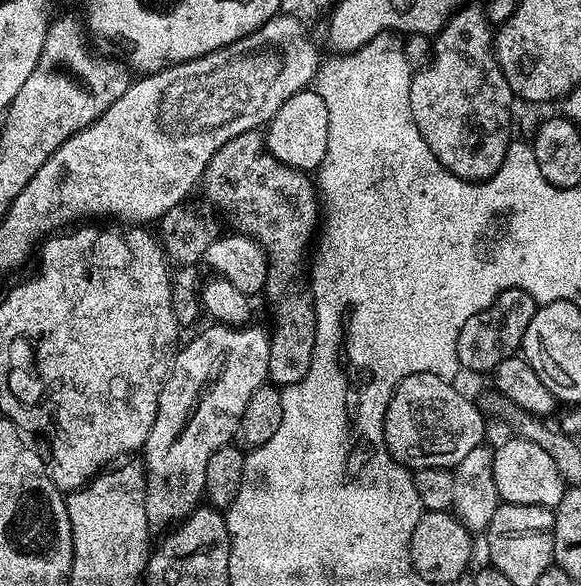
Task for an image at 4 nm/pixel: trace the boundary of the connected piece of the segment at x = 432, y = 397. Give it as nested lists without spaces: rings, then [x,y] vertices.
[[[409,374],[395,386],[394,395],[386,406],[382,435],[386,438],[385,447],[390,455],[403,466],[414,470],[438,466],[453,468],[464,460],[464,456],[468,456],[468,452],[472,452],[472,448],[483,445],[487,419],[479,403],[469,402],[454,385],[453,381],[441,378],[439,374]]]

